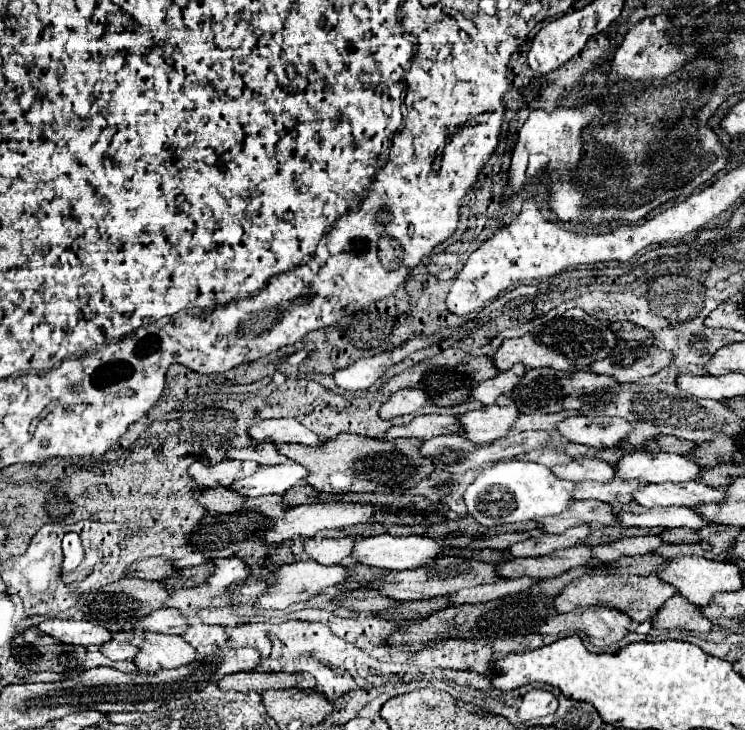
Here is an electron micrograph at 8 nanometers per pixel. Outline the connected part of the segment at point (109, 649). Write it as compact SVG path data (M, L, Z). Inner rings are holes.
M125 632L113 634L111 642L103 644L99 650L101 650L107 658L111 658L111 660L133 660L135 654L139 652L139 648L135 648L133 644L129 644L129 638L127 638Z

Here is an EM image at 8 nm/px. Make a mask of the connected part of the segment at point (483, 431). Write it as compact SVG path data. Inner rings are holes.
M501 396L495 404L465 412L457 416L457 420L465 430L463 438L477 444L487 444L497 438L503 438L509 432L511 424L517 420L517 416L519 412L515 410L511 398Z

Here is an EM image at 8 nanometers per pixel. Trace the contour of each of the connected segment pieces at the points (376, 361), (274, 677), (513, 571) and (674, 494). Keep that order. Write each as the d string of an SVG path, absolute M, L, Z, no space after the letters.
M387 350L371 358L361 358L343 370L337 370L333 376L337 386L341 386L343 390L367 390L391 366L393 366L393 350Z
M239 672L229 674L219 682L223 692L265 692L281 688L315 688L311 674L267 674L267 672Z
M575 546L575 548L565 548L551 552L547 556L537 556L537 558L513 558L503 564L495 566L497 576L501 578L519 578L519 576L529 576L529 578L553 578L559 576L571 568L583 566L591 562L591 546Z
M699 480L681 484L645 484L633 492L633 500L641 506L699 506L723 500L723 488L711 488Z

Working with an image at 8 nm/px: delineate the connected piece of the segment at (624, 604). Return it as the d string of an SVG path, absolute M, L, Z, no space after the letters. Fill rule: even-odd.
M595 572L591 576L581 576L573 580L569 586L565 586L555 598L555 610L563 614L579 606L607 606L627 614L635 622L645 622L671 596L675 596L675 590L671 590L671 586L667 586L665 582L659 582L659 578L655 578L653 574L651 576L619 576L619 574Z

